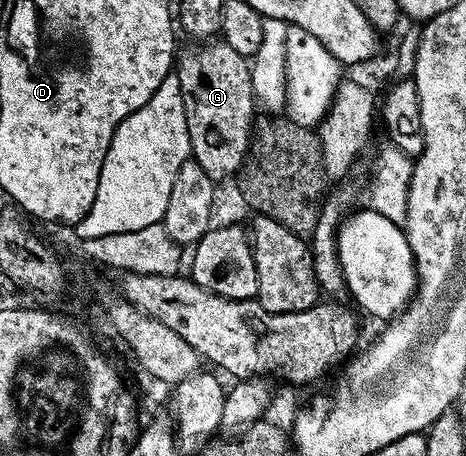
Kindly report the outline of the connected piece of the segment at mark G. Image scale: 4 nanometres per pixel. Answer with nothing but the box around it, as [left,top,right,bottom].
[174,39,258,183]

